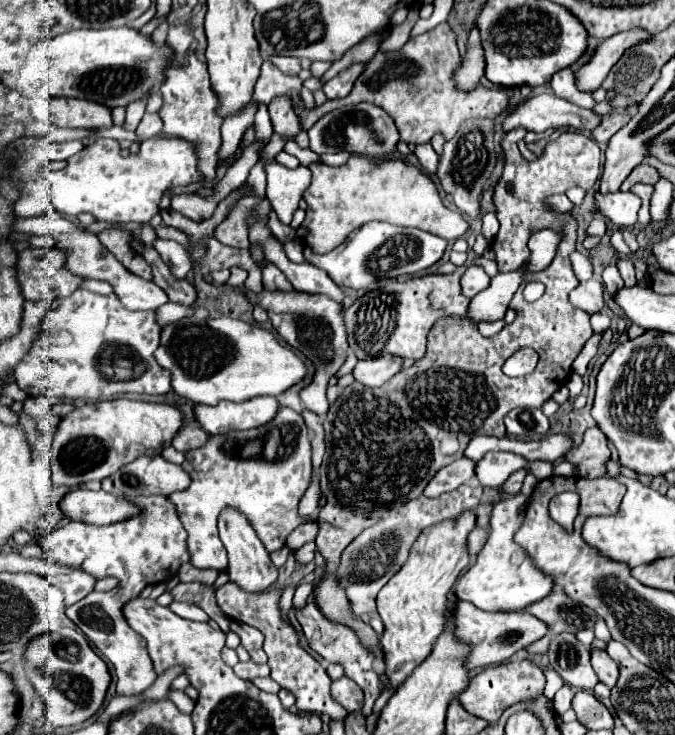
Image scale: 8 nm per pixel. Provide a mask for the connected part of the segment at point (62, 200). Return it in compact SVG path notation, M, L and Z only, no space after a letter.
M154 136L142 142L138 154L122 158L116 140L102 138L70 156L66 168L58 172L42 172L50 186L52 204L64 216L92 214L106 222L150 222L158 212L162 192L170 186L188 186L200 180L196 170L196 156L186 140Z

